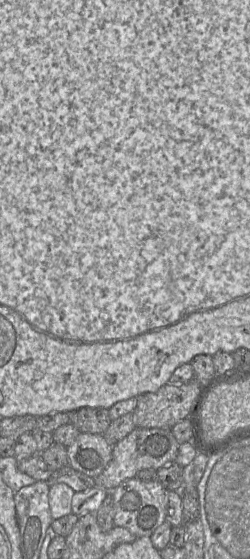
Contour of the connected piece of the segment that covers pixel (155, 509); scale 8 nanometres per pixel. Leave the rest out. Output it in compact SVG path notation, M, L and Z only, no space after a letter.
M138 477L128 479L110 491L114 505L114 526L128 529L139 537L151 537L166 521L168 490L158 481L144 481Z

